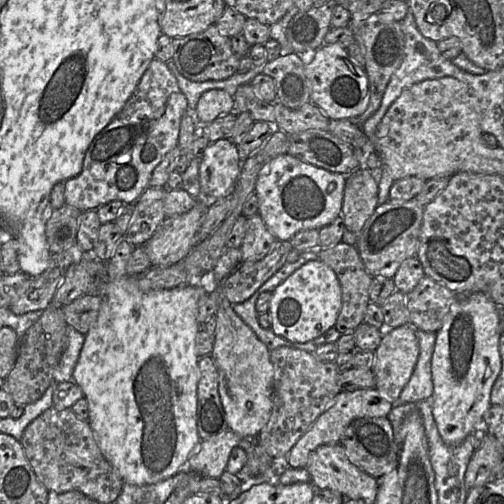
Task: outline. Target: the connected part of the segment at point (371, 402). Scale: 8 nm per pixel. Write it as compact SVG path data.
M375 388L340 392L334 402L318 417L310 429L297 441L289 451L287 458L290 467L305 468L311 453L321 445L340 443L348 426L357 418L387 417L394 404L387 400Z

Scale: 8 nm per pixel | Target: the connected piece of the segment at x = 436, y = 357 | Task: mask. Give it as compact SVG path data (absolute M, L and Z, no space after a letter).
M482 292L458 296L436 333L432 356L433 417L449 446L461 444L478 429L486 432L482 420L491 407L491 390L501 372L499 306Z

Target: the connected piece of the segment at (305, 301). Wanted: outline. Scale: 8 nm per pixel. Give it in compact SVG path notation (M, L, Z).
M320 259L311 260L272 291L268 310L270 328L276 335L293 343L306 343L334 327L341 308L342 290L334 270Z

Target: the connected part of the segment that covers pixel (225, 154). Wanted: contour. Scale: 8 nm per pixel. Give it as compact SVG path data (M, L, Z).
M230 139L212 142L206 148L199 169L201 198L207 202L230 195L241 172L243 159Z

